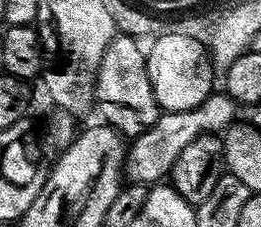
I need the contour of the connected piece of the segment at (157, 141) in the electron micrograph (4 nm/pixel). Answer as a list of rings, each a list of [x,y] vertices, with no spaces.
[[[212,92],[204,100],[204,104],[196,104],[196,108],[184,112],[171,110],[159,113],[156,124],[152,124],[144,133],[137,135],[129,143],[126,152],[125,177],[130,182],[143,184],[158,184],[169,179],[170,169],[176,164],[176,156],[196,140],[201,134],[221,135],[229,126],[235,125],[234,118],[240,113],[238,103],[225,94],[225,92]]]

